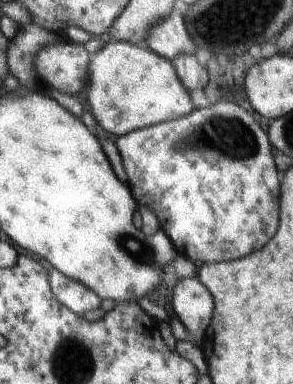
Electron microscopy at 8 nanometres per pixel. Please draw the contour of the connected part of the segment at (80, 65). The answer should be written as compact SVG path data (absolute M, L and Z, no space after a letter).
M65 42L45 46L35 58L35 70L41 80L65 94L77 94L85 88L87 68L91 66L84 45Z

